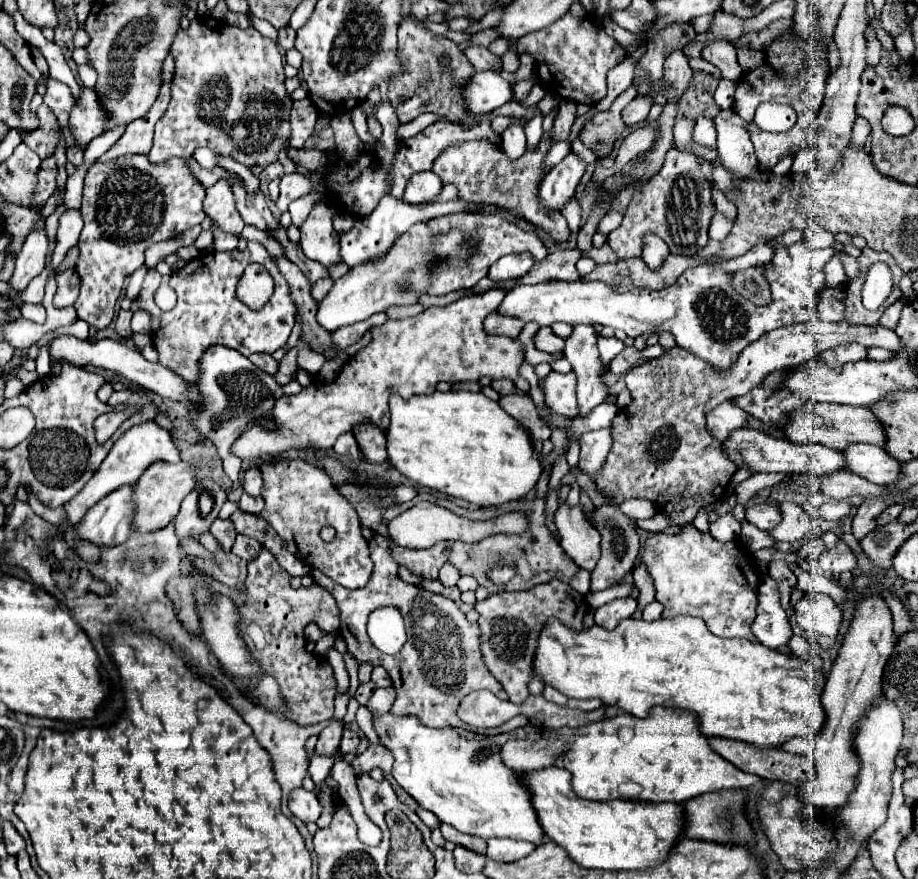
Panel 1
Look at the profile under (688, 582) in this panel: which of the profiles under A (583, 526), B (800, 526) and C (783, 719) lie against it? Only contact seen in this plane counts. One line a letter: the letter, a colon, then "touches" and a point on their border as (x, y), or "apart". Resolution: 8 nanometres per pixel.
A: apart
B: apart
C: touches (707, 627)

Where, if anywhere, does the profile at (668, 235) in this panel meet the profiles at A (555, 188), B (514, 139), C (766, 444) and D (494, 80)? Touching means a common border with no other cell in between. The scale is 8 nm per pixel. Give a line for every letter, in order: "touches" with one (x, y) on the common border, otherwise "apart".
A: apart
B: apart
C: apart
D: apart

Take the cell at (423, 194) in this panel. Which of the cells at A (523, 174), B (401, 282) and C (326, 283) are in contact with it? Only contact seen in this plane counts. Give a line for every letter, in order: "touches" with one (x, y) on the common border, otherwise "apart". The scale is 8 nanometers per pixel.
A: touches (438, 176)
B: apart
C: apart

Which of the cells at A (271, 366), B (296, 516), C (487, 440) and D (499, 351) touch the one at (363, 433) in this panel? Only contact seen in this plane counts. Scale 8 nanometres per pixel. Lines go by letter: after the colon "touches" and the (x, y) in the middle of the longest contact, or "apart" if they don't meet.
A: apart
B: apart
C: touches (386, 445)
D: touches (371, 423)

